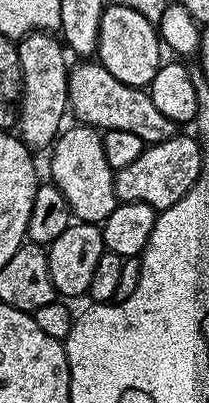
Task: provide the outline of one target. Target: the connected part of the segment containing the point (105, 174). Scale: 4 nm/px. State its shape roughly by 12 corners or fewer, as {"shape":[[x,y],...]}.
{"shape":[[68,126],[49,179],[78,222],[102,225],[120,204],[102,134]]}

